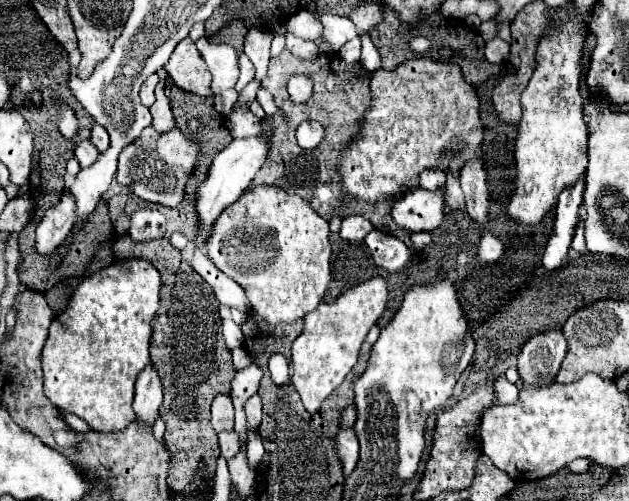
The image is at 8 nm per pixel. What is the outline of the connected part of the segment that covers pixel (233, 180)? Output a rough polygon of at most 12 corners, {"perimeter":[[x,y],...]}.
{"perimeter":[[269,138],[233,140],[197,190],[199,236],[249,188]]}

